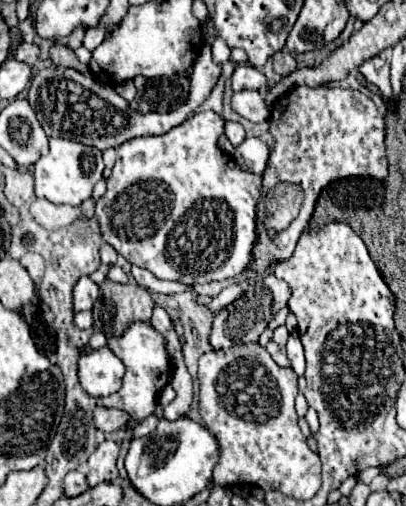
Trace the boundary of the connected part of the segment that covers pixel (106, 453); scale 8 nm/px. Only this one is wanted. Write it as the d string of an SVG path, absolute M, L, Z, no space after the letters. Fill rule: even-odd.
M111 439L97 445L97 449L89 455L89 475L87 483L89 487L95 487L103 481L115 481L119 477L117 471L117 457L119 457L119 445Z

